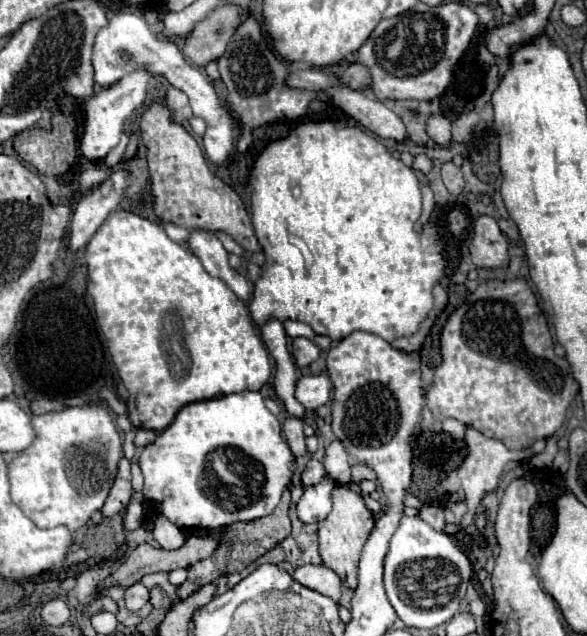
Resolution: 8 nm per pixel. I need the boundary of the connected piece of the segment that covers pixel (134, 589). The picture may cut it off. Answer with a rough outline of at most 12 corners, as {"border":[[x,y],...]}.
{"border":[[142,582],[124,592],[128,612],[138,612],[148,600],[150,590]]}

